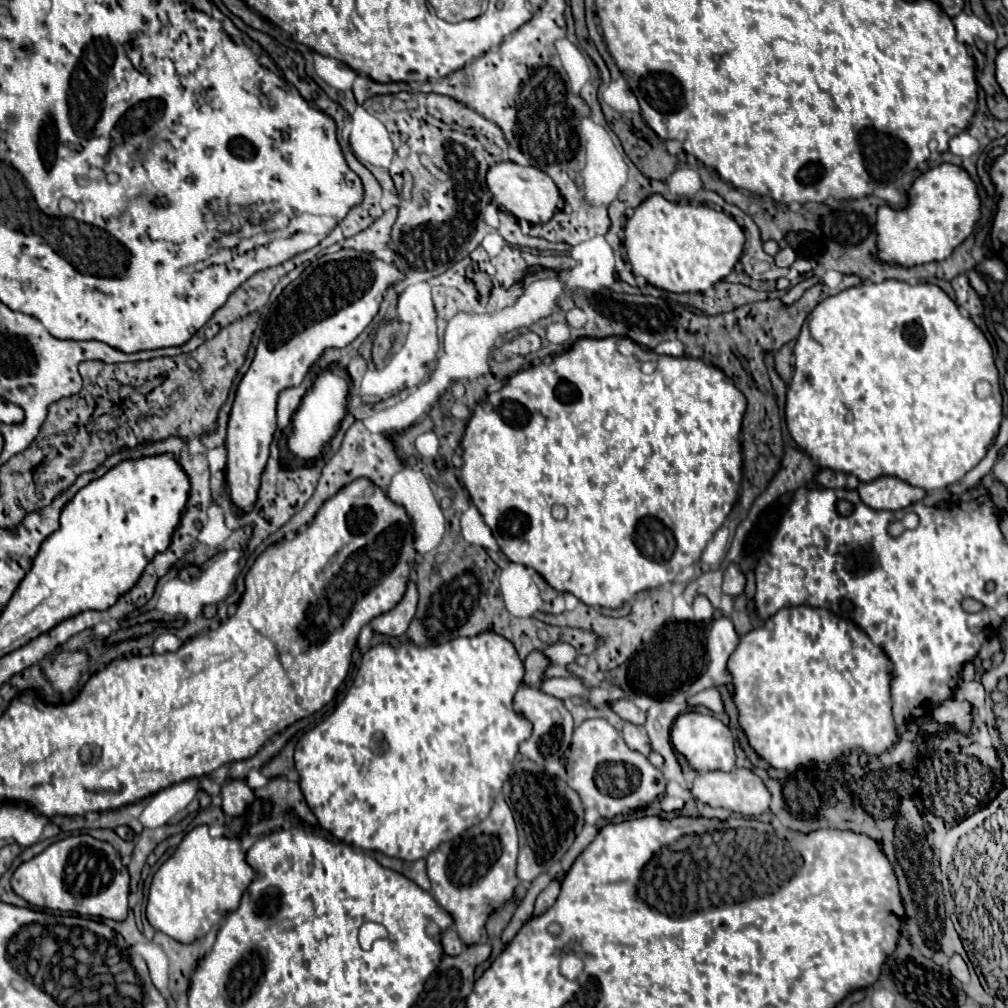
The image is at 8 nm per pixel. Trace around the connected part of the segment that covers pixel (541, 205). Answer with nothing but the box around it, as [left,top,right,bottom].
[486,161,564,223]

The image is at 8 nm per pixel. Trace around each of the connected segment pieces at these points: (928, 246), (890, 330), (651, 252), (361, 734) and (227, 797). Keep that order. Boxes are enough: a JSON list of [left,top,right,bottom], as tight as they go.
[[876,163,982,267],[786,279,1002,491],[624,195,744,293],[294,631,532,861],[222,779,254,817]]

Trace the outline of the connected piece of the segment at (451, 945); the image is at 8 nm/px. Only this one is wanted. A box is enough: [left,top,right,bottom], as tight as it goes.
[442,927,464,955]

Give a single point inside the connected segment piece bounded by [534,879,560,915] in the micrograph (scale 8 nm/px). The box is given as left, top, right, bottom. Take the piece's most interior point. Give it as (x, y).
(548, 896)

